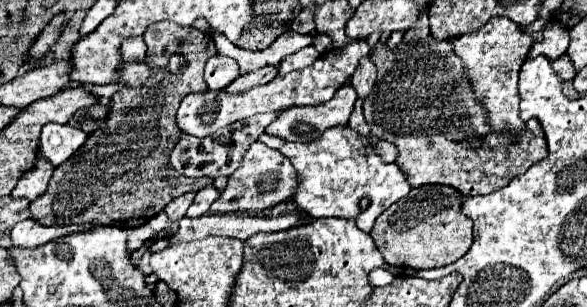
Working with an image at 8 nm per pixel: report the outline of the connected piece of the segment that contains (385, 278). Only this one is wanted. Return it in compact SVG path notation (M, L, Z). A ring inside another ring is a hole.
M374 269L374 271L368 275L368 279L370 279L370 285L372 285L372 287L380 287L380 285L392 283L394 275L388 273L386 269Z

